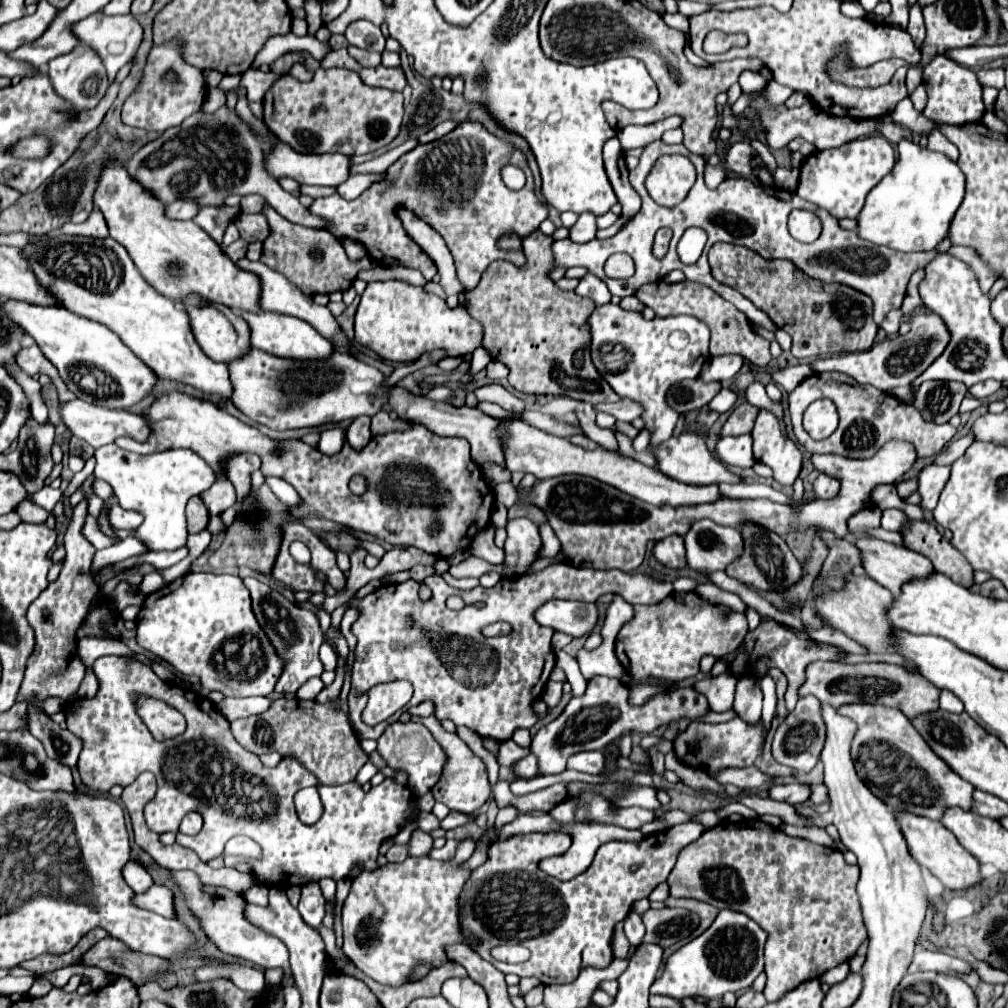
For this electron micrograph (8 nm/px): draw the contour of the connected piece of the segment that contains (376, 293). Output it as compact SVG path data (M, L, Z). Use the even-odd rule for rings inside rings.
M404 280L368 282L362 292L354 328L360 346L366 346L390 362L416 362L432 350L444 350L446 356L464 356L482 344L482 326L470 318L466 308L448 308L442 298Z

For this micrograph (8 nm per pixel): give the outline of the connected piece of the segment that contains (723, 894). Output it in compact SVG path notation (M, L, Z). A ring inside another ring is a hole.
M754 818L740 822L722 822L706 830L698 838L698 842L686 846L668 876L668 888L672 898L694 898L716 908L744 912L768 932L768 982L764 988L764 998L768 1002L778 1002L786 992L794 990L802 982L820 978L826 970L842 964L866 940L866 926L862 922L860 902L856 898L858 876L858 866L846 864L844 856L838 850L808 840L790 838L782 830Z

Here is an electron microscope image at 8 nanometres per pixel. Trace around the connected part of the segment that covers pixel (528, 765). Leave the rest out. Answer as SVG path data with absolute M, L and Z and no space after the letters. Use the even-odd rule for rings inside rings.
M532 754L520 758L518 762L512 764L512 772L518 778L532 778L532 776L536 776L536 758L532 758Z

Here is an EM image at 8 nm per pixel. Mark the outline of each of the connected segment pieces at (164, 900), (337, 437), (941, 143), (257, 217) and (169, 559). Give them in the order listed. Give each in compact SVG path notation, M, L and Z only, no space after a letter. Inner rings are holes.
M150 886L144 894L134 894L132 904L144 910L152 910L164 918L174 918L172 892L164 886Z
M336 426L336 428L330 428L330 430L322 430L322 432L320 432L318 450L320 450L322 454L332 456L332 454L338 454L338 452L342 450L344 442L346 442L346 430L344 430L344 428L338 428L338 426Z
M932 132L932 134L928 134L928 148L946 154L946 156L952 158L954 162L956 162L956 158L958 158L958 148L956 148L942 132Z
M240 214L236 226L246 242L264 242L270 236L270 226L264 214Z
M176 550L176 552L148 552L148 554L138 556L138 560L136 560L134 566L150 564L150 566L156 568L156 570L166 570L166 568L174 566L176 562L180 562L180 560L186 558L186 556L188 556L188 550Z

